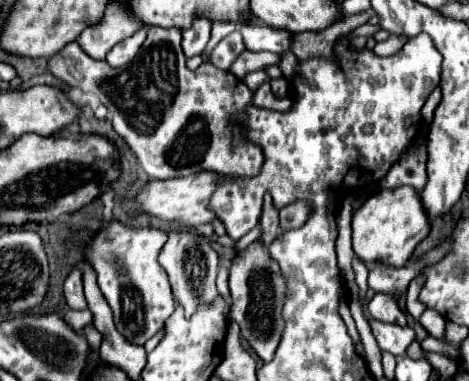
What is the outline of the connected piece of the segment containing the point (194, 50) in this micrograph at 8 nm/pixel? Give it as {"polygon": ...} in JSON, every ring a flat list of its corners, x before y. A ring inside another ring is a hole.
{"polygon":[[195,19,193,27,183,31,183,51,187,57,201,55,211,35,211,21,209,19]]}

